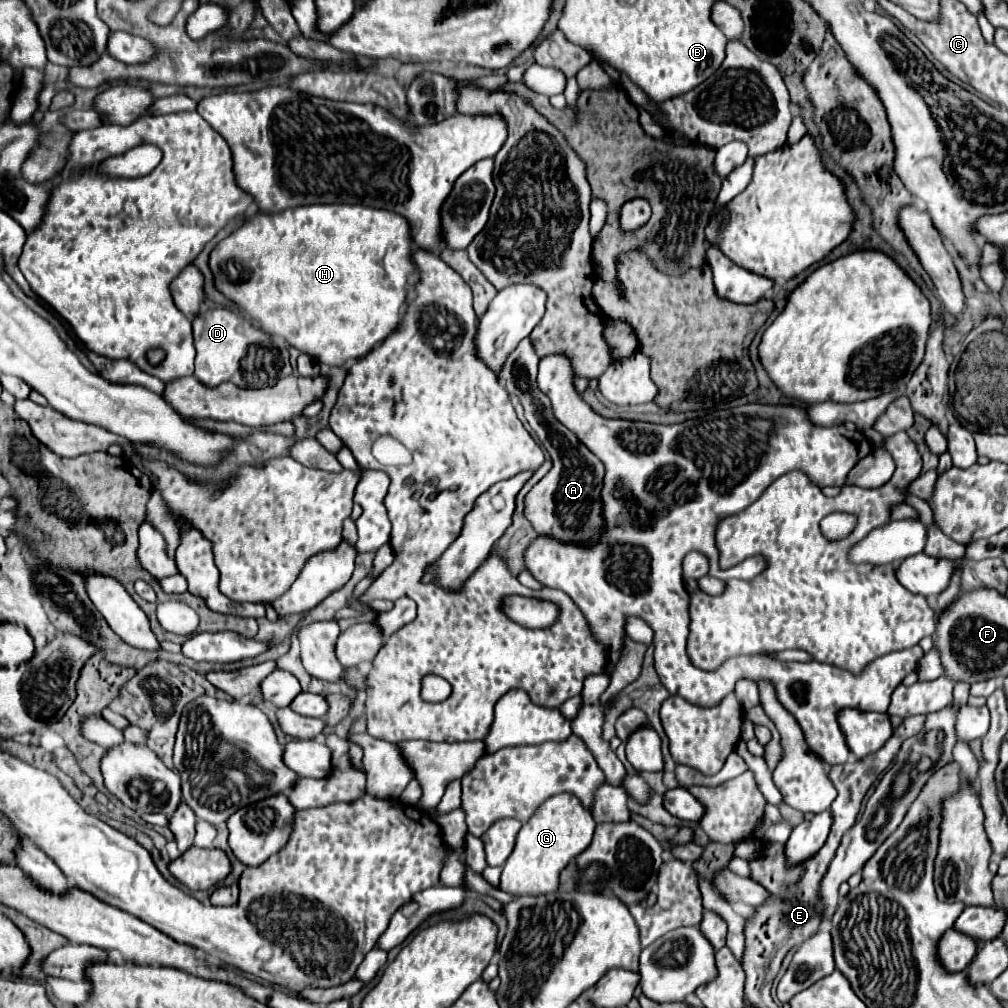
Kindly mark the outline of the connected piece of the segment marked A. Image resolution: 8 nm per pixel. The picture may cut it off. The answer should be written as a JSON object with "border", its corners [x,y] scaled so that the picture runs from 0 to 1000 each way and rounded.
{"border":[[[526,334],[518,336],[514,344],[502,354],[494,374],[496,380],[502,384],[504,390],[512,392],[520,404],[520,414],[528,428],[534,432],[538,438],[540,445],[548,453],[548,465],[544,471],[530,481],[530,485],[522,491],[522,505],[520,511],[522,515],[530,521],[534,531],[550,533],[560,539],[571,539],[571,541],[581,541],[587,543],[593,539],[601,527],[601,519],[597,513],[597,475],[599,475],[599,461],[597,457],[581,443],[575,439],[575,436],[563,428],[548,410],[546,396],[538,392],[532,380],[534,372],[534,352],[526,340]]]}

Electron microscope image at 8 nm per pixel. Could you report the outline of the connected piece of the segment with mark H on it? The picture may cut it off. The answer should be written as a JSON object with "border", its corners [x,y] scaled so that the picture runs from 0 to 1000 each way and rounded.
{"border":[[[357,201],[312,202],[270,213],[256,211],[214,243],[208,251],[208,267],[216,289],[256,316],[264,330],[282,334],[290,344],[321,362],[339,364],[343,358],[367,350],[397,322],[403,279],[411,269],[409,251],[407,225],[399,213]]]}

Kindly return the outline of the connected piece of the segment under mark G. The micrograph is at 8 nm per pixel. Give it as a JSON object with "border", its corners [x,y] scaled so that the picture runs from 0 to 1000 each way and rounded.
{"border":[[[552,789],[550,793],[544,793],[526,816],[522,816],[512,832],[512,840],[506,848],[506,852],[500,858],[498,870],[496,870],[496,882],[510,888],[510,890],[520,890],[520,888],[544,888],[554,884],[556,880],[556,866],[562,862],[562,858],[571,852],[587,834],[591,816],[569,793],[569,789]]]}

